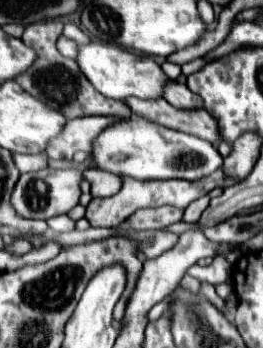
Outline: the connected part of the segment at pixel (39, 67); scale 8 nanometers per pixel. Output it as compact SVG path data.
M42 21L42 23L32 23L30 27L26 27L22 41L36 51L38 59L34 63L34 67L30 67L30 71L24 71L22 75L18 75L16 83L30 93L32 97L36 97L38 101L46 103L48 107L54 107L62 113L66 113L68 119L74 117L84 117L84 115L110 115L110 117L130 117L132 111L130 107L126 107L124 101L116 101L116 99L108 99L102 93L98 93L92 83L82 75L78 63L74 59L64 57L58 49L56 49L56 41L62 35L64 23L62 21Z

